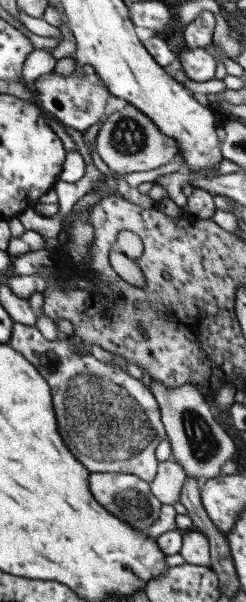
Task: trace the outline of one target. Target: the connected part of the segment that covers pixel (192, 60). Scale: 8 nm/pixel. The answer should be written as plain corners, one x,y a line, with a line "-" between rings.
205,47
179,51
175,67
181,67
185,77
195,83
203,83
203,81
209,81
215,77
215,61
205,51

